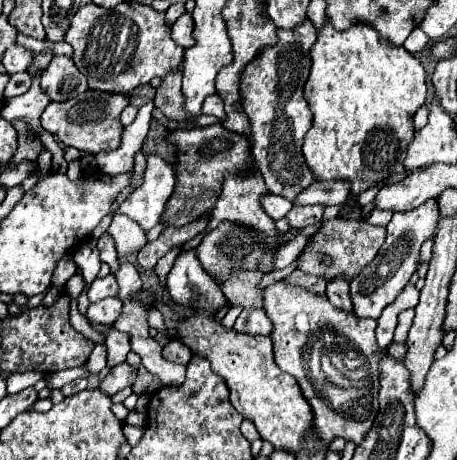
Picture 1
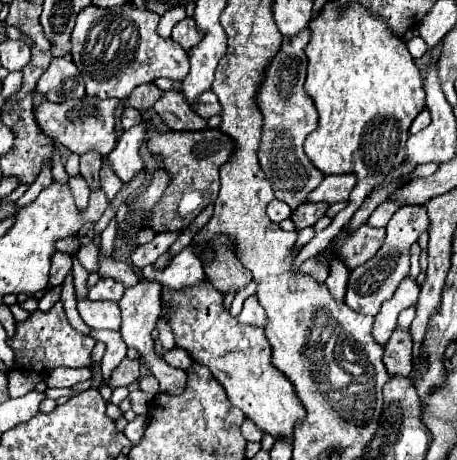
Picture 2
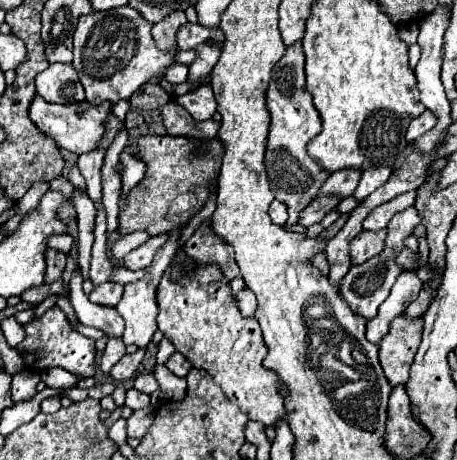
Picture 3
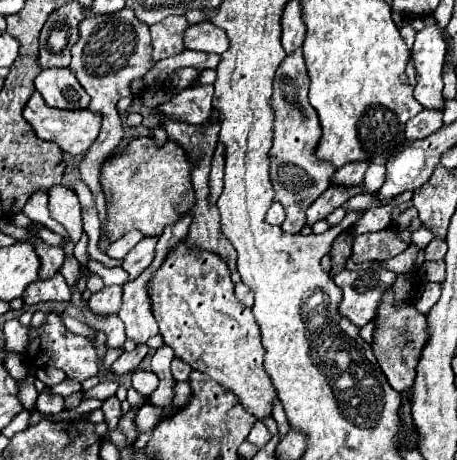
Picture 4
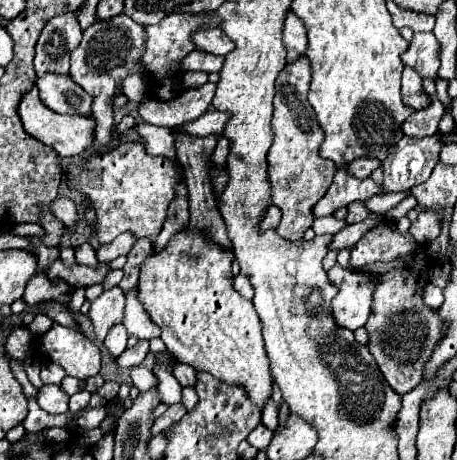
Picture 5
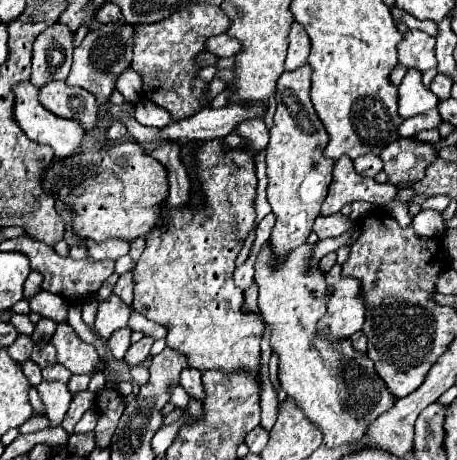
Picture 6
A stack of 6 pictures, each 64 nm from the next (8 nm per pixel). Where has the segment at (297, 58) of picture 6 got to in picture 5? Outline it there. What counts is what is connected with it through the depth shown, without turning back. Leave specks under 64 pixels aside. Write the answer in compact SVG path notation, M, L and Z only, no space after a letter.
M288 10L286 22L284 22L284 46L288 52L288 62L292 62L300 54L304 54L306 44L308 44L308 40L306 40L304 22L292 10Z

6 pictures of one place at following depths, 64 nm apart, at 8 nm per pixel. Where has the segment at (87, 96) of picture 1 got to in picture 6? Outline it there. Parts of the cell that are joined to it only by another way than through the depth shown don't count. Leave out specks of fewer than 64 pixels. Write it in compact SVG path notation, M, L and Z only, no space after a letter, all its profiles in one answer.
M18 84L16 88L12 88L12 92L16 94L16 104L14 104L14 118L18 122L18 126L24 130L24 134L38 142L38 144L46 144L54 150L56 158L68 158L74 152L78 152L86 132L84 126L80 126L78 120L64 120L60 116L52 116L52 112L48 112L40 102L38 102L38 88L34 84Z

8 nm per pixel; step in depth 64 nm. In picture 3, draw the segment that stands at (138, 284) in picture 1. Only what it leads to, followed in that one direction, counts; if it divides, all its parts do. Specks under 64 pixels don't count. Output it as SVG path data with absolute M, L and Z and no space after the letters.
M104 208L96 214L96 228L94 228L94 246L92 246L92 266L90 278L94 284L110 280L116 264L110 260L106 250L106 212Z

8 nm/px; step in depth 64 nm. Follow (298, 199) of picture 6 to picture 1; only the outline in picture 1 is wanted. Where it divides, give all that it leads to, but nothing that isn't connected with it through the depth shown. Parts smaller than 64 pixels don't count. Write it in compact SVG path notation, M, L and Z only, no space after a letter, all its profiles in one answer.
M306 18L296 30L276 32L278 40L274 46L266 46L242 74L242 102L244 112L250 120L250 142L252 156L270 192L280 194L288 200L314 182L302 156L302 138L312 126L312 112L304 100L304 84L310 72L310 48L316 42L316 28Z

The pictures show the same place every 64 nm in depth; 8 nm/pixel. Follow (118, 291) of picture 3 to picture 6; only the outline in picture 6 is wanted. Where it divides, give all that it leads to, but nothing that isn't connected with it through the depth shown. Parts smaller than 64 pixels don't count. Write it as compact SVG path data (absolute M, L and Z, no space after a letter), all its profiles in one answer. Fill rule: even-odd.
M110 294L108 300L98 302L98 312L96 312L96 320L94 320L96 334L102 340L108 340L116 328L126 326L128 316L130 316L130 308L122 302L122 298L116 294ZM100 312L102 312L102 316L98 316Z

